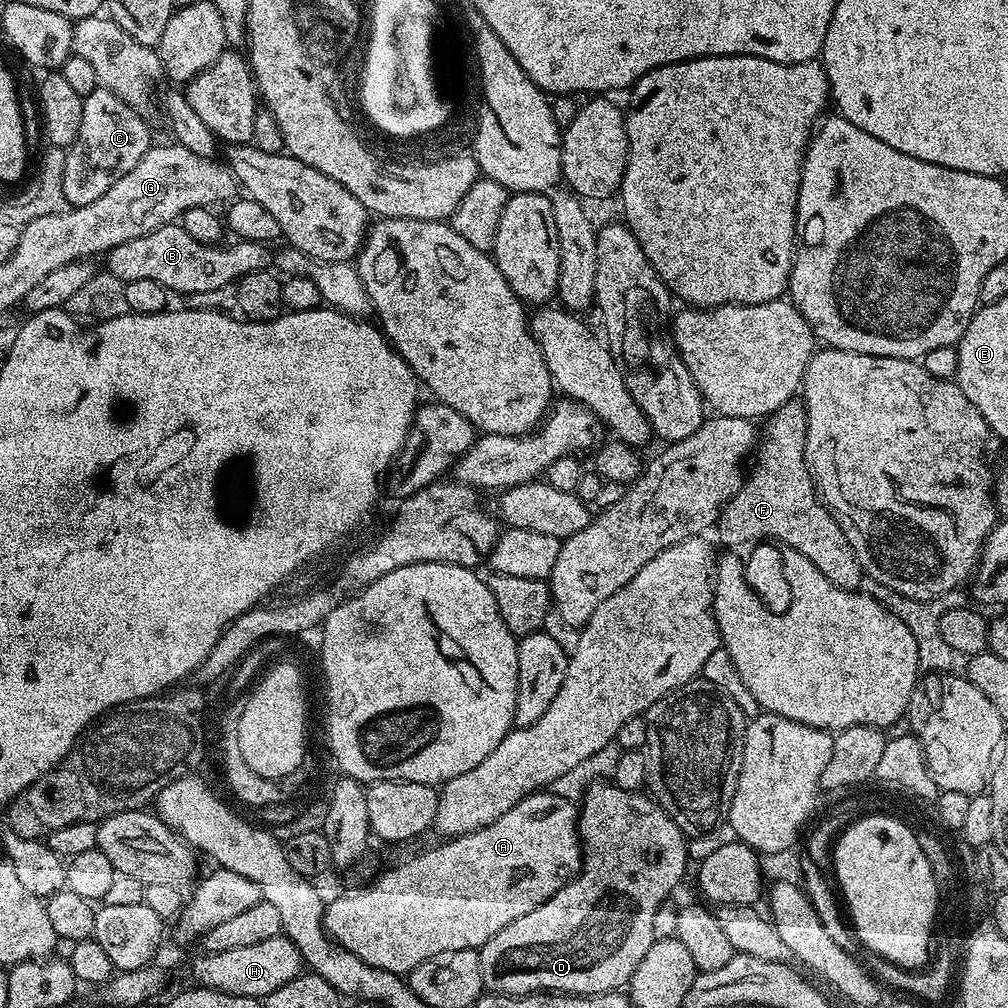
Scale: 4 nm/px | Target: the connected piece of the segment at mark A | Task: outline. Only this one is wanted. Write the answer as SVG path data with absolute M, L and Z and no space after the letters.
M551 790L531 792L526 798L522 798L522 802L518 802L513 808L506 810L506 814L502 814L502 818L498 818L498 822L490 822L490 826L482 826L482 830L453 836L440 843L444 844L438 845L437 848L428 848L425 852L418 853L413 860L408 860L405 864L400 864L397 868L382 873L373 884L368 884L365 888L358 889L357 892L348 892L345 896L338 897L337 900L329 899L324 910L324 928L333 941L348 950L350 954L362 958L362 962L366 962L371 968L407 974L414 970L414 966L443 952L466 950L467 948L478 950L487 940L494 938L494 934L498 934L498 930L510 926L510 922L522 918L522 914L530 914L530 910L542 906L542 902L549 900L559 888L563 888L580 871L582 863L577 805L569 797L559 796Z

